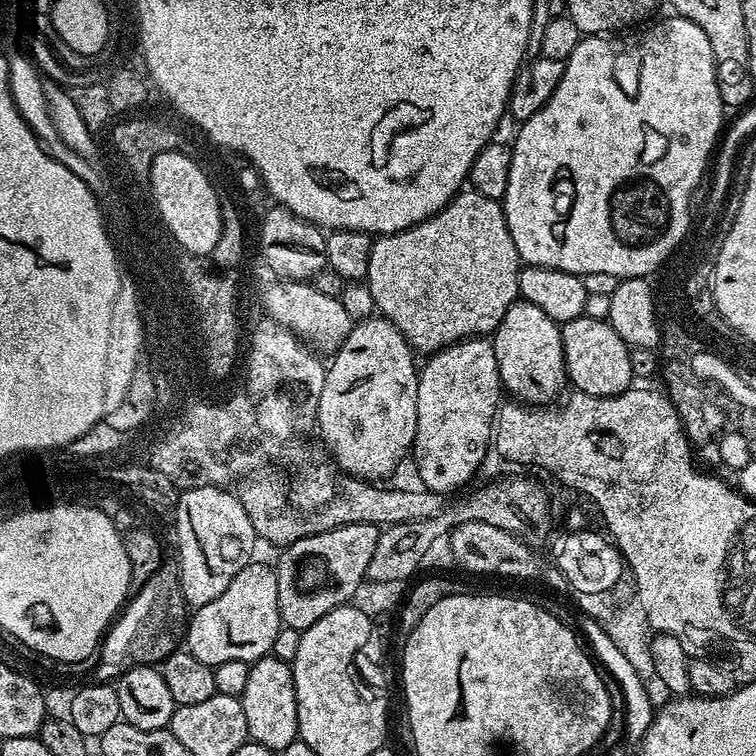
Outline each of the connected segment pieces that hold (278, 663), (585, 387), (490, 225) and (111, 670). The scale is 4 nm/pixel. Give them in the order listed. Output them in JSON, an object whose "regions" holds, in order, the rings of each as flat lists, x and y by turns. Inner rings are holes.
{"regions":[[[273,654,251,661,246,678,246,690,238,699,242,710,246,710,248,735,255,743,280,754,286,746,290,746,290,742,298,739,300,730,298,706,296,705,292,665,289,661,280,660]],[[586,315,565,320,560,337,564,346,566,376,575,391,591,396,617,396,633,387,630,349,607,320,595,320]],[[461,190,452,197,452,201,443,210,436,213,429,220,423,220,420,224,416,224,412,228,407,228,401,232,389,232,373,239,372,249,370,250,370,270,368,271,366,283,370,294,374,294,376,312,396,327,417,353,435,354,440,349,449,348,450,345,458,344,462,340,484,338,489,334,495,333,496,327,502,322,502,318,506,314,506,310,510,310,510,306,521,299,521,267,522,261,518,254,518,246,514,246,514,238,510,238,510,230,504,217,501,201,491,200,471,190]],[[165,562,150,578,150,582,146,582,146,586,135,589,134,595,123,605,122,611,107,629,98,648,100,665,96,668,95,679,112,682,123,672,143,664,159,665,160,661,181,647,189,619,190,609,180,585,180,569,175,563]]]}

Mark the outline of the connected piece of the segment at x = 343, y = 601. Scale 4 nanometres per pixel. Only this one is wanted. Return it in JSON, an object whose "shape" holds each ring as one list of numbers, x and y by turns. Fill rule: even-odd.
{"shape":[[350,524,341,528,326,530,294,541,279,554,280,561,274,567,278,578,278,610,283,627,306,630,318,622,330,610,347,605,353,599,360,583,366,580,368,567,374,558,375,546,378,545,381,529,374,524]]}

